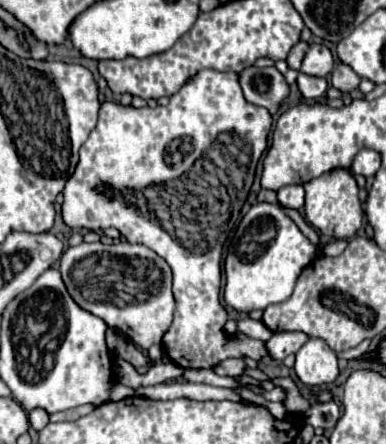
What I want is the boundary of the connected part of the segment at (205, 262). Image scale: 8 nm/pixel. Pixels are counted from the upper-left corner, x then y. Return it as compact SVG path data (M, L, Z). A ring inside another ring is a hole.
M201 70L195 76L191 76L189 82L185 82L177 94L171 96L171 102L167 106L133 108L133 106L117 104L117 102L103 102L99 108L97 126L89 134L87 142L81 146L75 172L71 174L71 178L67 180L63 188L61 216L69 228L105 230L113 226L129 242L145 244L171 266L177 310L175 310L175 318L169 332L163 336L163 344L165 344L167 356L183 368L213 368L225 358L251 356L253 360L259 360L267 356L265 344L261 340L251 340L243 334L237 334L237 340L229 340L229 336L223 330L223 324L227 322L227 314L219 302L221 248L223 248L219 244L227 236L227 230L233 228L239 216L239 210L243 208L247 200L247 192L255 178L255 166L267 148L267 136L271 130L271 124L273 124L271 114L265 108L249 104L243 98L235 72Z

